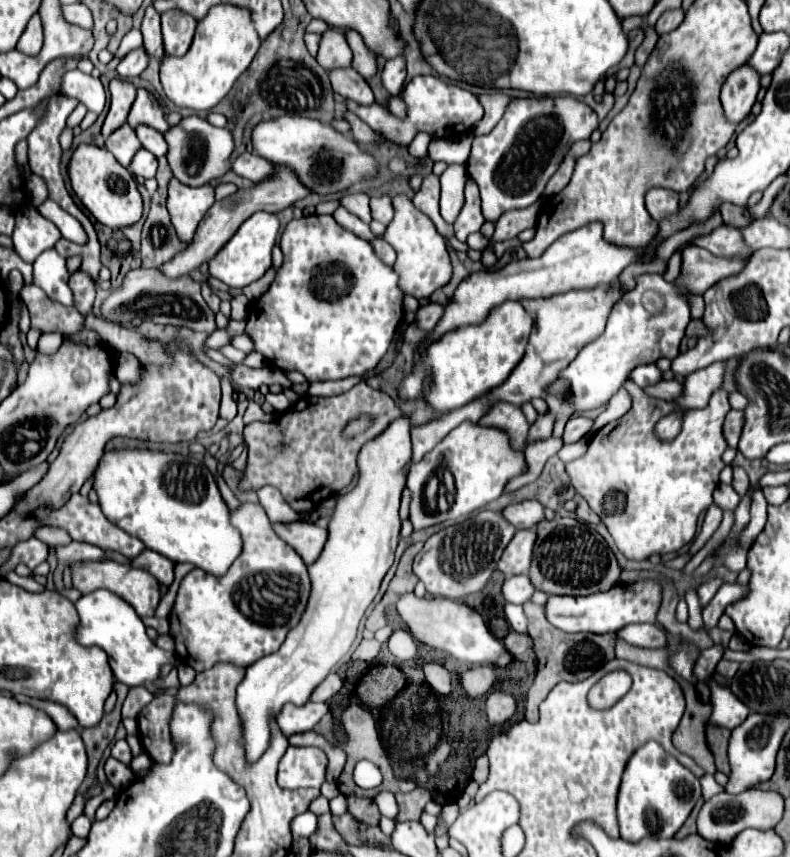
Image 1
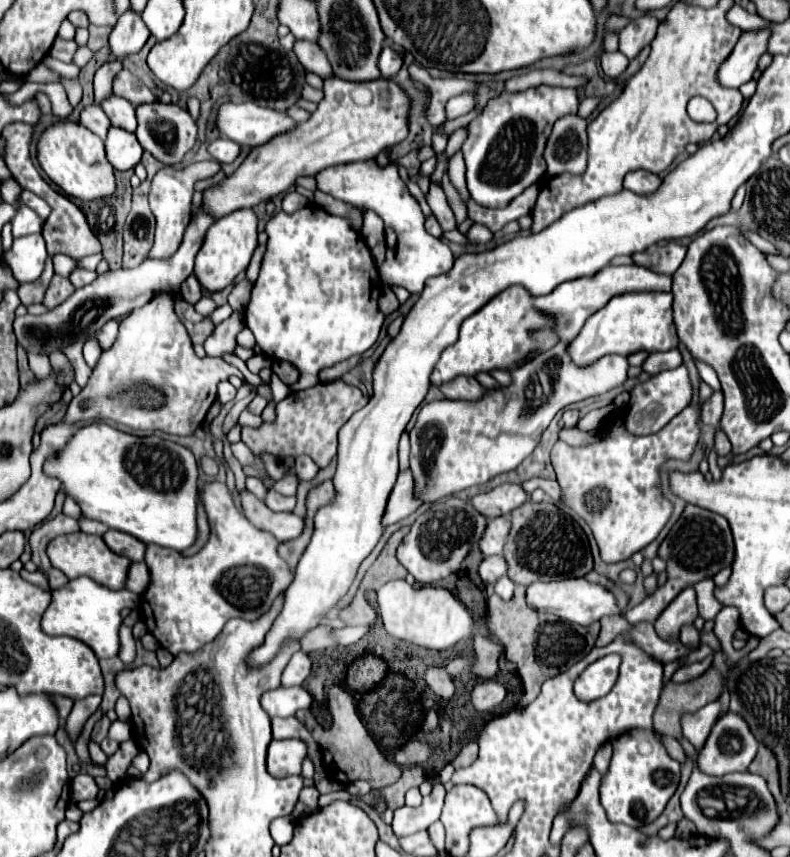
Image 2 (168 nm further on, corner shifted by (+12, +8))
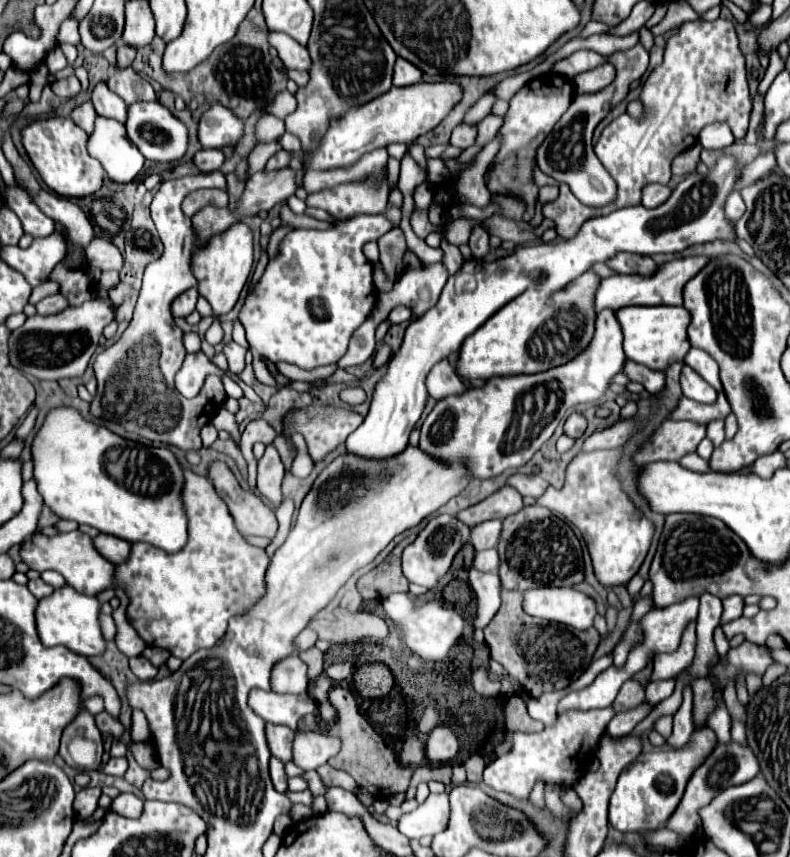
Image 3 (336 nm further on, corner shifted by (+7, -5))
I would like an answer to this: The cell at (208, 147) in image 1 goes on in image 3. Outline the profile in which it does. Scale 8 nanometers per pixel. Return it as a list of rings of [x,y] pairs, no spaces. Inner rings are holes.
[[[137,102],[129,106],[127,116],[127,136],[137,144],[141,154],[153,162],[177,162],[185,156],[189,148],[187,128],[181,120],[177,120],[165,106],[159,102]]]

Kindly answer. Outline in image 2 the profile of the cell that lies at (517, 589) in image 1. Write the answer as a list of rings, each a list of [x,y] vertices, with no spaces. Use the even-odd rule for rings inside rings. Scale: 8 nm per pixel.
[[[488,555],[488,557],[484,557],[482,563],[480,563],[478,573],[480,573],[480,577],[484,581],[488,581],[492,585],[498,577],[506,575],[506,561],[504,561],[504,557],[502,555]]]

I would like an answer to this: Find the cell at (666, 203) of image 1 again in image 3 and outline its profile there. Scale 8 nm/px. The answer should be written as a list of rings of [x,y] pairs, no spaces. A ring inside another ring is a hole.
[[[647,184],[643,190],[641,190],[641,204],[645,208],[655,208],[655,206],[661,206],[671,194],[671,188],[669,186],[663,186],[663,184]]]

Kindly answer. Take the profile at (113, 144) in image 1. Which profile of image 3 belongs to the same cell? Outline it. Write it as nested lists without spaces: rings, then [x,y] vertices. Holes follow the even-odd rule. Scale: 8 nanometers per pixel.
[[[85,102],[85,104],[77,106],[77,108],[73,110],[73,114],[71,114],[71,120],[73,120],[79,128],[83,128],[87,134],[93,134],[93,130],[95,130],[95,120],[97,120],[97,114],[95,114],[93,104],[91,104],[91,102]]]

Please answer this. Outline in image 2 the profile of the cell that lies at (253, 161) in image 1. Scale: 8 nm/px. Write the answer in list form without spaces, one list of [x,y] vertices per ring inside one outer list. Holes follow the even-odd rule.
[[[216,139],[208,145],[208,153],[212,155],[212,159],[216,159],[220,163],[232,163],[238,157],[240,147],[238,147],[238,143],[234,143],[230,139]]]

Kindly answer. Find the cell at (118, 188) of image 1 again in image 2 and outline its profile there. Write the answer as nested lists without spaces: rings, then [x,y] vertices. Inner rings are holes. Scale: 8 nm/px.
[[[56,121],[42,131],[36,145],[36,159],[44,173],[70,197],[92,201],[106,199],[116,189],[114,169],[104,155],[104,143],[98,135],[90,133],[84,125],[72,121]]]

